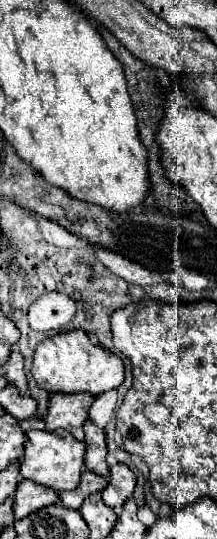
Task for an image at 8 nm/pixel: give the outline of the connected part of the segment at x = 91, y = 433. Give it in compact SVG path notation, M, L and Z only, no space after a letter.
M92 421L84 423L84 433L86 433L86 455L84 455L84 463L86 469L106 477L108 475L108 465L106 465L106 439L104 439L104 431L100 427L96 427Z

